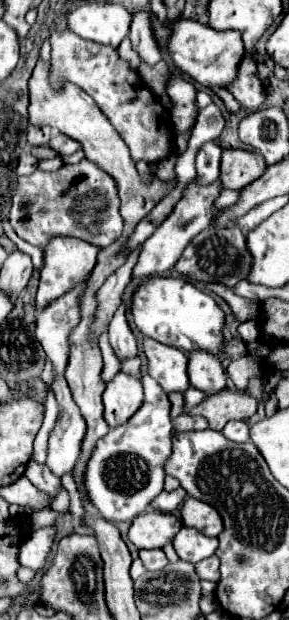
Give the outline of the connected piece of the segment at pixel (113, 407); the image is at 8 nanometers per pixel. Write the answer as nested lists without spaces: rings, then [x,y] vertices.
[[[123,370],[117,372],[103,392],[107,424],[115,428],[127,422],[129,416],[137,412],[141,402],[143,402],[143,386],[139,378],[129,376]]]

